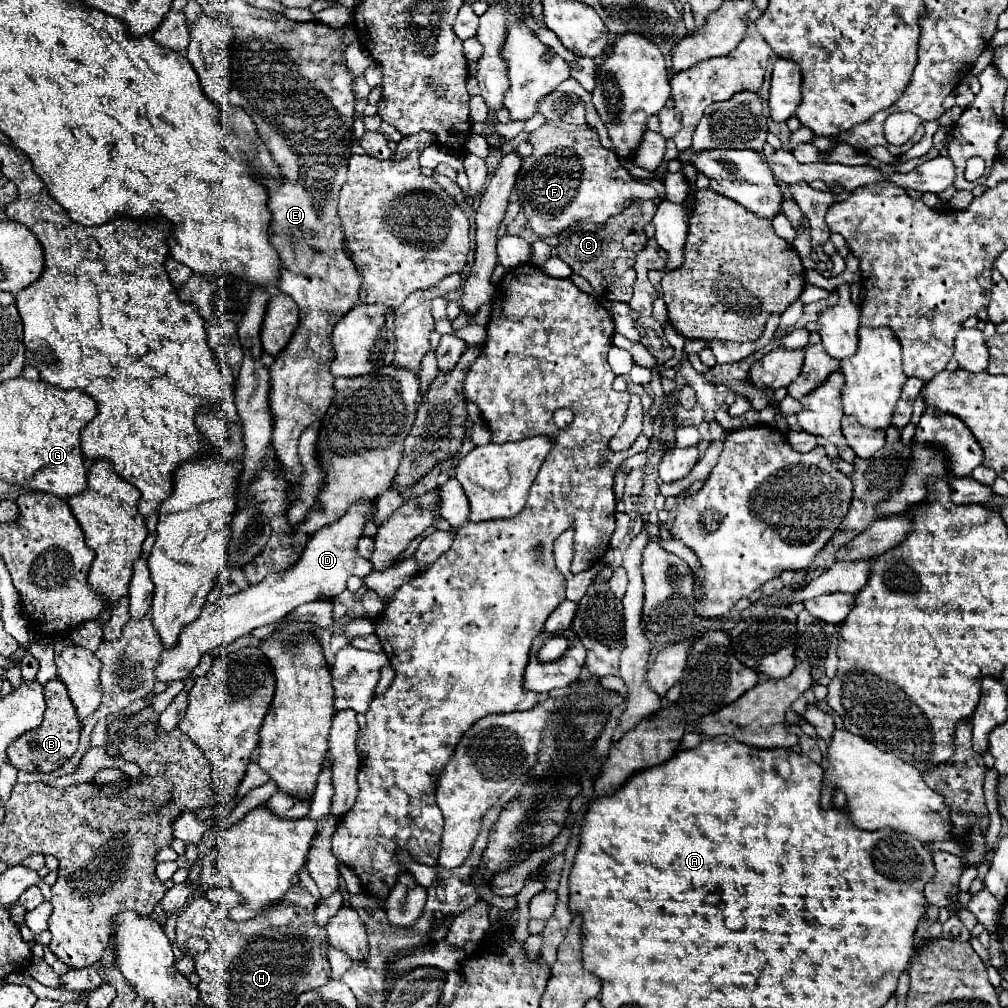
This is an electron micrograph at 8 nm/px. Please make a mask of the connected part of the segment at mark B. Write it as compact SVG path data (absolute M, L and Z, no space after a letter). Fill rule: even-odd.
M52 678L46 686L44 686L44 694L46 694L46 716L44 722L22 734L16 742L12 742L8 746L8 760L12 766L16 766L18 770L24 772L52 772L58 770L62 764L66 764L66 760L70 760L70 756L74 756L74 750L78 748L78 736L80 736L80 720L76 716L76 708L68 698L66 686L58 680Z

